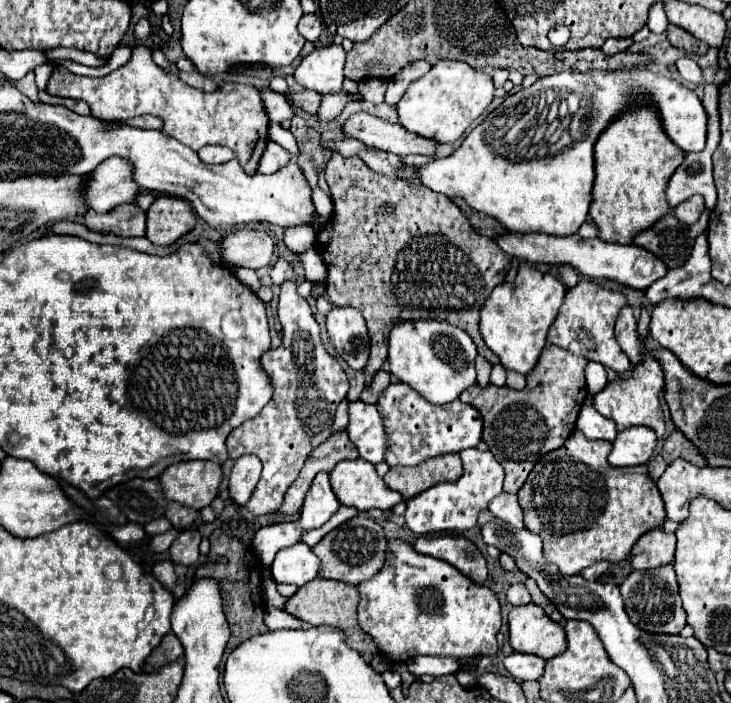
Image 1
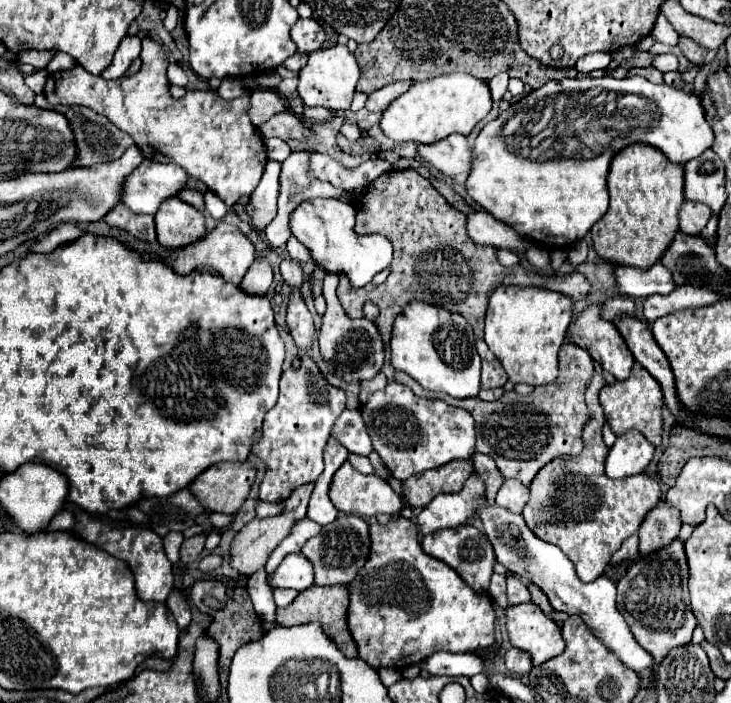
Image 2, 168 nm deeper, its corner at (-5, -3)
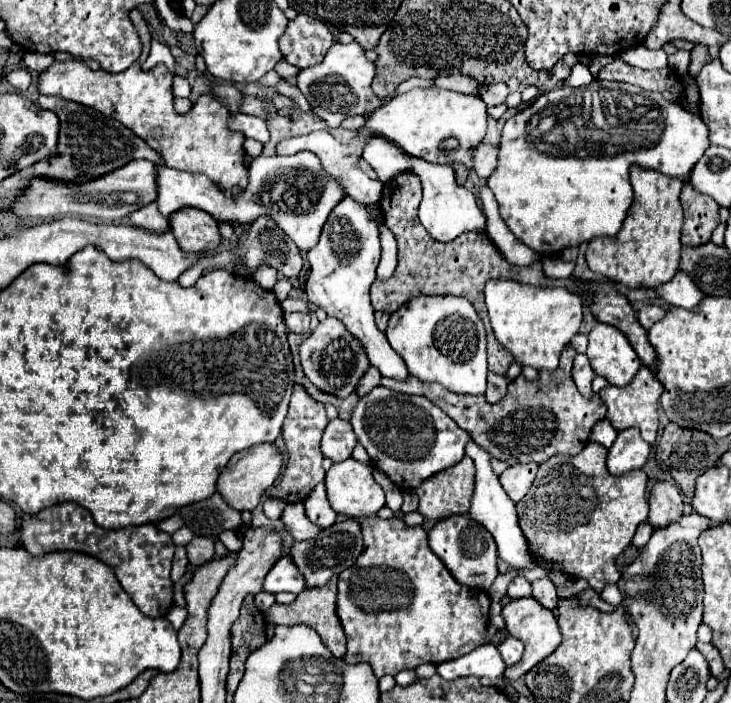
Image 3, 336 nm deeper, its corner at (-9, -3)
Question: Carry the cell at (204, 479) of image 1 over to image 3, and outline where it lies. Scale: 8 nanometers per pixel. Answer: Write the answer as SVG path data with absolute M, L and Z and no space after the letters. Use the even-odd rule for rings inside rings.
M273 443L255 445L255 447L247 449L247 451L237 453L235 457L231 457L229 465L223 469L223 473L219 477L217 491L221 493L221 497L233 509L237 509L237 511L253 511L259 505L259 501L265 495L265 491L275 485L281 469L283 469L283 455Z

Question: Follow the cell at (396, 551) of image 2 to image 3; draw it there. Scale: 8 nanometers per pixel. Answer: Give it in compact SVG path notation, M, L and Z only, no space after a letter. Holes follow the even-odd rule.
M377 515L361 521L363 553L357 557L355 567L339 575L337 593L337 617L347 635L347 651L343 661L369 663L375 677L397 675L403 669L415 669L423 663L439 665L443 661L457 659L471 653L485 641L489 623L489 595L485 591L473 591L459 585L443 561L427 545L427 533L423 527L407 527L401 517L379 519Z

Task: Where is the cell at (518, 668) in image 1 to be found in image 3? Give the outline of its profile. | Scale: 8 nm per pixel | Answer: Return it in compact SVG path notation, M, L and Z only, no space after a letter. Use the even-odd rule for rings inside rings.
M507 637L503 643L497 645L497 649L499 649L505 665L515 665L523 655L523 643L515 637Z

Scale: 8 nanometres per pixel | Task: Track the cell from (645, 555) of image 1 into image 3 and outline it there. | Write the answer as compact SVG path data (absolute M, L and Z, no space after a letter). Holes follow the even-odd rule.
M657 481L649 495L649 507L649 523L653 527L663 527L679 519L683 513L683 499L679 489L673 483Z

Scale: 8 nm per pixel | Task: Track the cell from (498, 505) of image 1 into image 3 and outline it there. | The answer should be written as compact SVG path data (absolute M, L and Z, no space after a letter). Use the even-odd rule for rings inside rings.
M517 463L517 465L511 465L507 467L499 479L501 479L501 485L503 489L507 491L507 495L511 497L511 501L521 501L525 497L525 493L529 491L533 479L535 479L535 473L537 473L537 463Z

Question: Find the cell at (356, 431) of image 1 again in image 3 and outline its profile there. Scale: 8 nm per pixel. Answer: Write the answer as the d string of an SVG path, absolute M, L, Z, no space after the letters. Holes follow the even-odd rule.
M333 419L321 439L321 455L331 459L333 463L337 461L345 461L351 457L353 447L357 445L355 433L349 425L349 421L341 421L341 419Z

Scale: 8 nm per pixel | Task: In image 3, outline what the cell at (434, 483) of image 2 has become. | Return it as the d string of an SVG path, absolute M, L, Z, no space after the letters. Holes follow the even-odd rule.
M465 455L455 467L427 479L415 493L419 497L419 513L431 519L447 515L463 515L471 507L475 489L475 467Z

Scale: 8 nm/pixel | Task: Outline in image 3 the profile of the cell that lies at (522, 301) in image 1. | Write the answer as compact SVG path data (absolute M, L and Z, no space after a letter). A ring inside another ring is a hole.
M497 279L485 283L485 305L489 311L489 319L493 325L493 331L503 347L507 347L513 357L521 365L531 365L537 371L551 371L557 369L561 351L569 345L569 341L577 335L581 319L583 319L583 301L579 295L571 293L565 287L539 287L539 285L521 285L517 281Z

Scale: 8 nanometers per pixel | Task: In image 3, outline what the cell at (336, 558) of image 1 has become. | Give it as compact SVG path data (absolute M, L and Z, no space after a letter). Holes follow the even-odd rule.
M347 519L347 521L337 521L335 525L323 529L319 537L309 539L309 541L295 541L293 547L289 549L289 559L295 563L299 573L305 577L307 587L321 587L325 585L333 575L339 575L343 569L349 569L355 565L355 559L363 551L363 537L359 523Z

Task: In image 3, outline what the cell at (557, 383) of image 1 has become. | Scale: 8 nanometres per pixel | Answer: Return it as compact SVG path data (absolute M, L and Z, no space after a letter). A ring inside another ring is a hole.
M569 345L567 349L563 349L559 367L553 373L539 373L535 381L527 381L523 375L519 375L509 383L507 395L497 403L489 403L485 395L453 393L439 383L423 383L415 377L409 377L407 381L383 377L379 385L407 395L425 395L451 419L455 419L457 425L465 429L479 447L489 449L495 459L507 461L509 465L531 461L543 463L557 453L577 455L587 445L587 437L593 425L605 419L607 413L605 403L599 399L599 395L587 399L577 391L571 377L573 357L575 349Z

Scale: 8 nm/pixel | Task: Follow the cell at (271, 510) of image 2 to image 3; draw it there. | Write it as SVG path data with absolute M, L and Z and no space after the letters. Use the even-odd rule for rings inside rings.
M287 503L281 521L287 527L287 533L295 539L295 541L305 541L305 539L313 539L315 535L321 533L321 527L307 521L303 503Z

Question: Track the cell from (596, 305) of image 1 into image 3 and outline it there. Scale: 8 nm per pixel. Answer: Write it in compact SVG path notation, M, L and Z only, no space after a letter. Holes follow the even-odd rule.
M597 323L589 333L587 357L593 371L615 387L629 385L641 367L641 361L627 337L623 337L619 329L603 323Z

